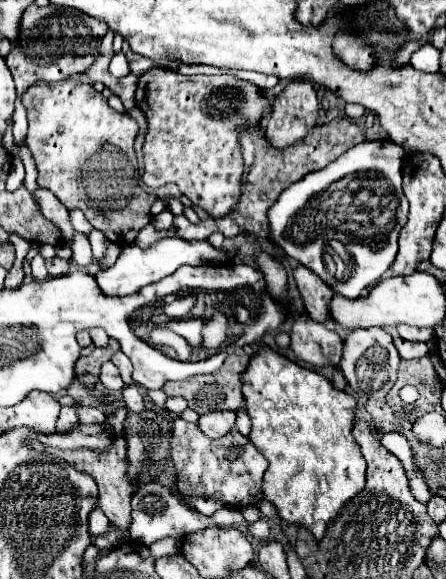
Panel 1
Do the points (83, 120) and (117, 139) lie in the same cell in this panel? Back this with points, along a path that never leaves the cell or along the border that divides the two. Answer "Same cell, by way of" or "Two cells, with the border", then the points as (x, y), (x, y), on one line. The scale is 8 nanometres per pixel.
Same cell, by way of (106, 132)

